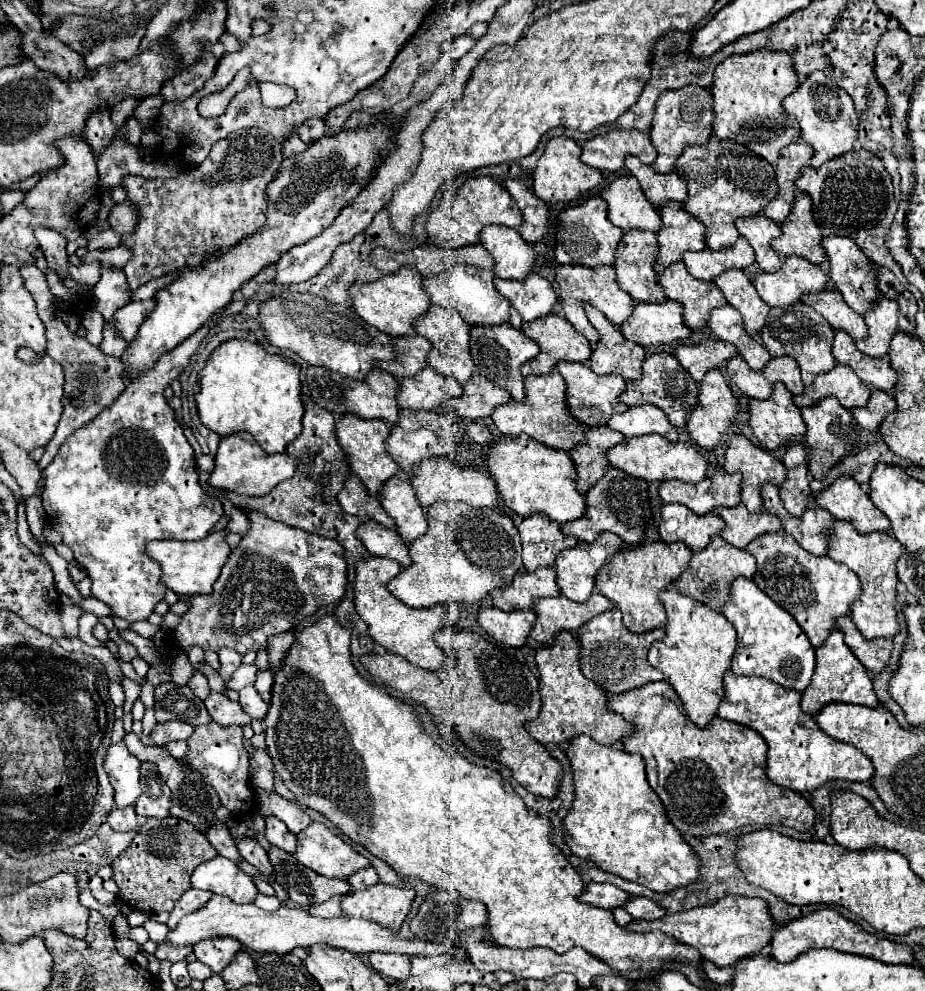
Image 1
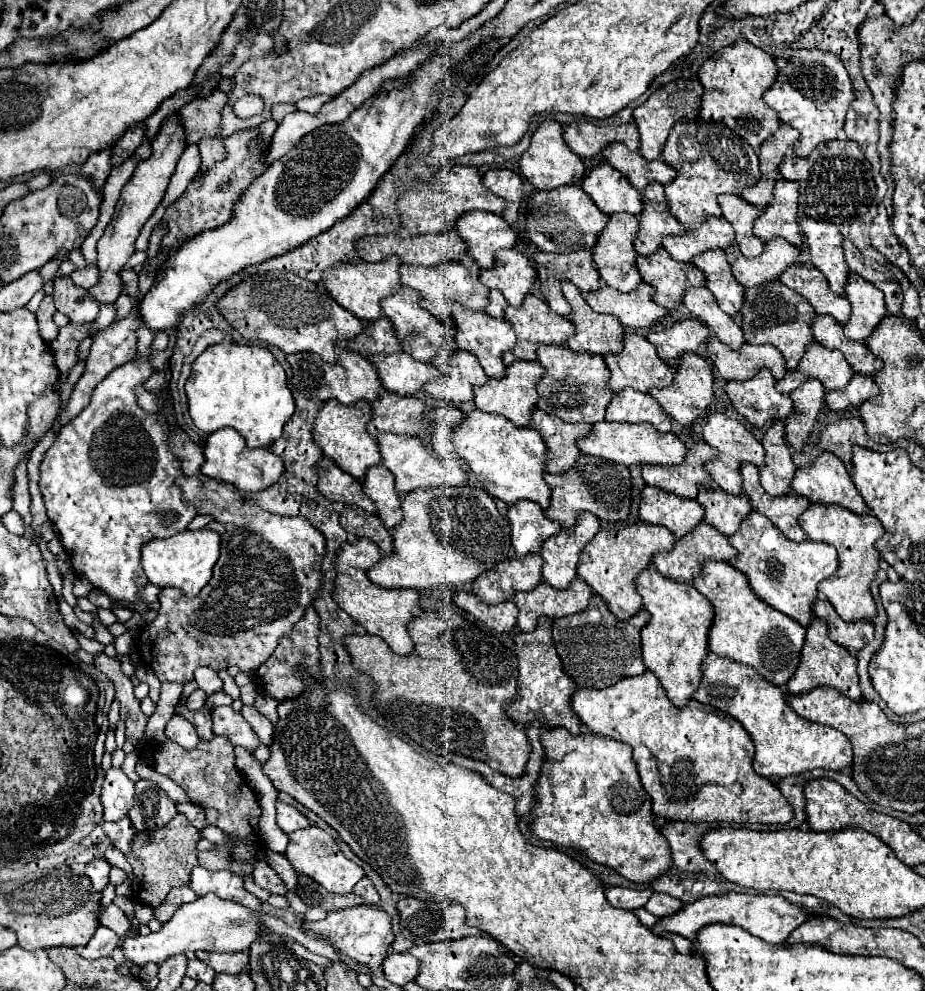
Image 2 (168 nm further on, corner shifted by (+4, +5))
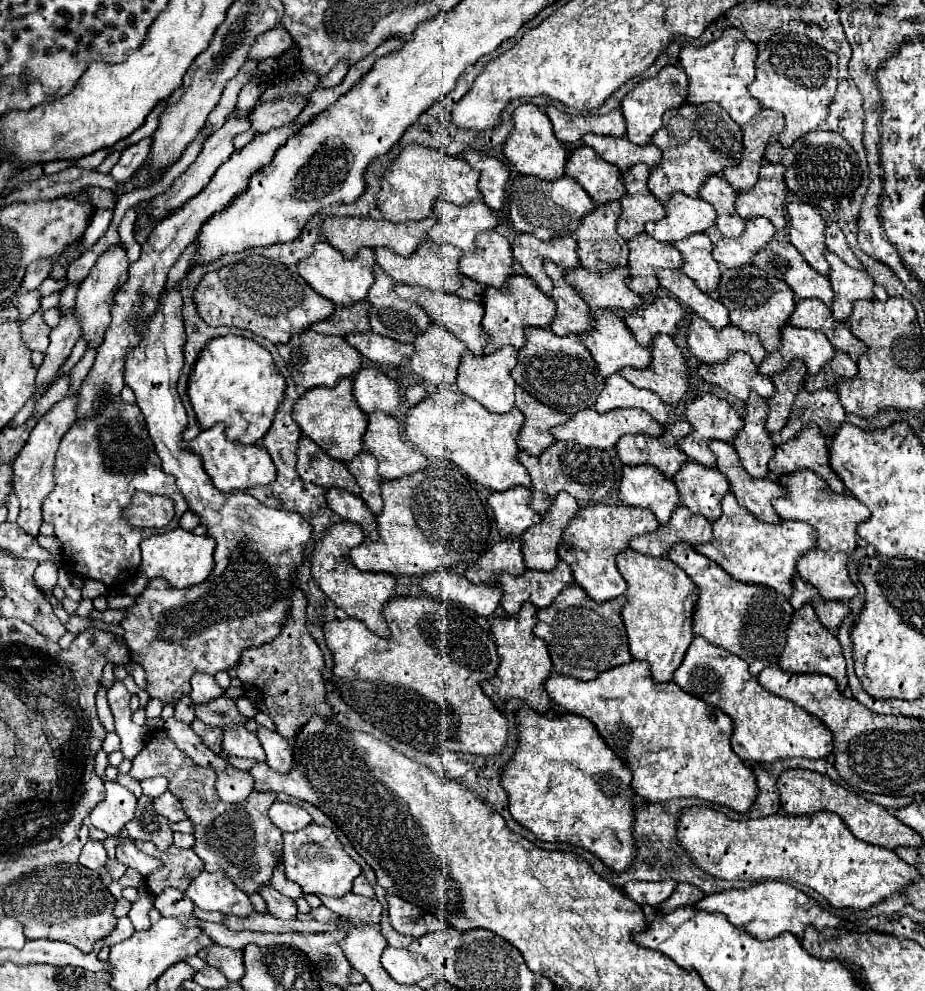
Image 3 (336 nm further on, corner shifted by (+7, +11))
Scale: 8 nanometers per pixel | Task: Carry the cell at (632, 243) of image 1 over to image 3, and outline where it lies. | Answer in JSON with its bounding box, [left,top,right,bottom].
[576,200,628,272]

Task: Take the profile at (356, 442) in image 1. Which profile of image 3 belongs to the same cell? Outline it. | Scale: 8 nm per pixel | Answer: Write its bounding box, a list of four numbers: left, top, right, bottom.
[292,378,366,462]

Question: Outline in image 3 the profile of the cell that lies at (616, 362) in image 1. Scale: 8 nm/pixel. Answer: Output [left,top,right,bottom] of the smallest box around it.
[544,260,590,336]

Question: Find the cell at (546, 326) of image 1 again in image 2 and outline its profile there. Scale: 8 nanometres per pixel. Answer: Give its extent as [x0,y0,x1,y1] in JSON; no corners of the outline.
[503,294,575,366]

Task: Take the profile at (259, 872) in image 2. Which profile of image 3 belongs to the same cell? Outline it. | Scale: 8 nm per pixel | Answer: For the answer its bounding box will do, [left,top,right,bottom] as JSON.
[260,884,298,920]

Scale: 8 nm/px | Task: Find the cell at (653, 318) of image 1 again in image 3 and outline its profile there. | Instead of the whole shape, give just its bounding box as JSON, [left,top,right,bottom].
[564,266,640,310]

